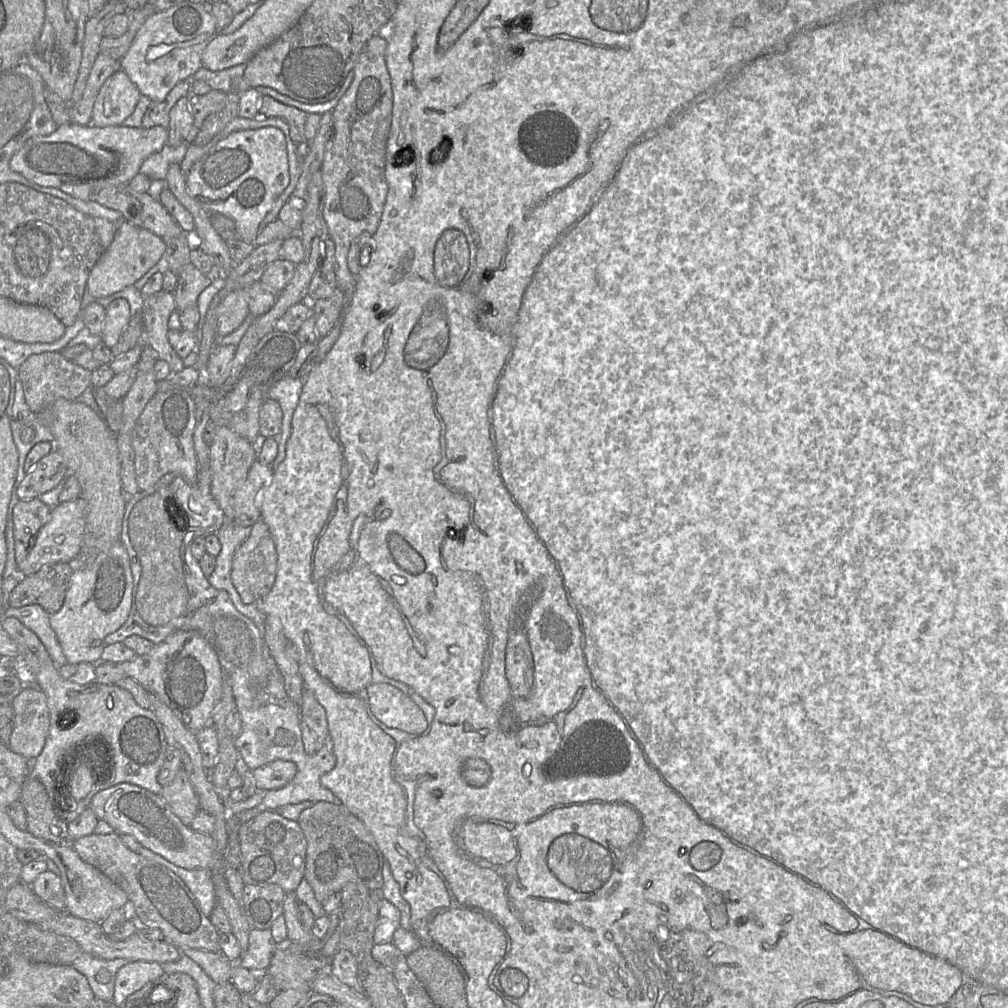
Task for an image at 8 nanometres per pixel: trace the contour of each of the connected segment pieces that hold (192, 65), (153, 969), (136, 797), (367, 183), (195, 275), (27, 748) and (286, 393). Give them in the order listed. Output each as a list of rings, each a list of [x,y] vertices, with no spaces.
[[[183,1],[150,15],[137,31],[127,53],[119,60],[120,68],[136,85],[142,95],[152,101],[163,101],[177,83],[190,80],[202,67],[203,52],[218,33],[209,7]]]
[[[135,961],[121,967],[115,977],[113,1003],[122,1006],[127,998],[148,982],[164,975],[158,962]]]
[[[130,783],[116,784],[94,795],[90,806],[99,820],[107,822],[115,832],[133,836],[144,848],[169,862],[185,868],[212,869],[215,841],[211,836],[184,825],[166,801],[149,790]]]
[[[376,34],[368,40],[362,49],[354,68],[352,83],[331,111],[334,135],[326,150],[321,166],[325,189],[323,217],[328,226],[329,235],[335,245],[337,288],[345,296],[344,310],[356,288],[356,276],[351,273],[347,262],[349,249],[351,244],[363,232],[373,235],[377,231],[388,192],[385,164],[387,141],[392,121],[393,92],[391,77],[385,60],[386,48],[387,40]]]
[[[193,264],[185,265],[177,275],[177,286],[174,291],[176,311],[180,312],[188,306],[197,304],[202,291],[212,281],[202,274]]]
[[[25,684],[10,704],[13,727],[8,747],[33,761],[41,753],[49,730],[46,696],[35,684]]]
[[[286,376],[275,383],[266,393],[266,398],[277,401],[282,409],[282,430],[278,437],[278,454],[273,461],[271,468],[276,469],[286,456],[286,446],[291,435],[292,418],[298,406],[299,398],[302,392],[306,378],[292,378]]]

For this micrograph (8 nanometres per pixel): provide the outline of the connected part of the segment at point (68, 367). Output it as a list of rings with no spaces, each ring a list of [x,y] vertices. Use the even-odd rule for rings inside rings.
[[[60,352],[31,355],[18,369],[26,403],[35,415],[41,414],[57,399],[76,400],[91,386],[92,372],[65,359]]]

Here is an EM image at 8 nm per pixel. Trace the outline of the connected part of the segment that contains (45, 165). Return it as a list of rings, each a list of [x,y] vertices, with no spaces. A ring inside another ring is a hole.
[[[78,125],[59,126],[47,136],[29,138],[11,158],[10,168],[28,180],[45,187],[60,188],[64,183],[87,184],[100,190],[129,184],[140,172],[142,163],[167,143],[169,130],[160,125],[151,128]]]

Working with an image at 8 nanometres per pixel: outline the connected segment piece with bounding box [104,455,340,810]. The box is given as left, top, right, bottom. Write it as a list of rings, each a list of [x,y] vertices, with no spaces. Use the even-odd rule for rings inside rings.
[[[209,455],[209,468],[199,469],[197,474],[197,480],[194,485],[188,484],[181,476],[178,476],[174,473],[167,473],[163,475],[154,486],[149,488],[145,491],[139,491],[132,496],[127,496],[126,506],[125,506],[125,513],[122,521],[122,529],[120,534],[120,542],[124,545],[129,559],[130,559],[130,569],[133,578],[133,589],[132,589],[132,602],[131,602],[131,609],[129,611],[129,615],[127,620],[123,623],[123,625],[117,629],[115,632],[107,635],[104,639],[105,645],[112,645],[118,642],[124,641],[127,637],[131,635],[138,635],[143,637],[153,644],[159,644],[164,639],[166,639],[169,635],[176,631],[195,631],[199,633],[216,651],[218,655],[218,659],[220,665],[223,669],[224,674],[228,678],[231,683],[233,694],[236,702],[236,711],[241,716],[241,732],[235,738],[234,744],[239,753],[240,761],[243,765],[246,765],[248,769],[254,770],[258,767],[266,765],[276,757],[276,755],[286,756],[284,758],[285,761],[293,762],[296,767],[297,771],[294,778],[284,787],[279,789],[261,791],[262,793],[262,802],[261,804],[266,808],[266,810],[274,810],[278,809],[279,807],[286,806],[287,804],[298,804],[304,801],[311,801],[311,802],[318,802],[318,801],[326,801],[329,803],[339,804],[340,801],[338,798],[327,788],[323,787],[320,782],[321,776],[329,772],[336,763],[336,757],[333,753],[332,746],[329,741],[314,755],[308,755],[304,751],[303,742],[301,739],[301,721],[300,721],[300,706],[297,706],[287,695],[284,687],[284,680],[277,669],[274,660],[268,653],[268,649],[263,641],[262,638],[262,631],[246,616],[241,614],[237,609],[234,607],[228,593],[224,590],[219,590],[212,587],[209,584],[208,579],[203,574],[201,567],[199,565],[199,561],[197,561],[191,553],[191,544],[192,542],[199,537],[206,537],[209,534],[216,534],[217,531],[222,527],[225,522],[225,516],[221,508],[218,506],[216,501],[213,499],[211,495],[211,471],[210,471],[210,455]],[[274,742],[284,743],[284,748],[280,748],[275,746]]]

